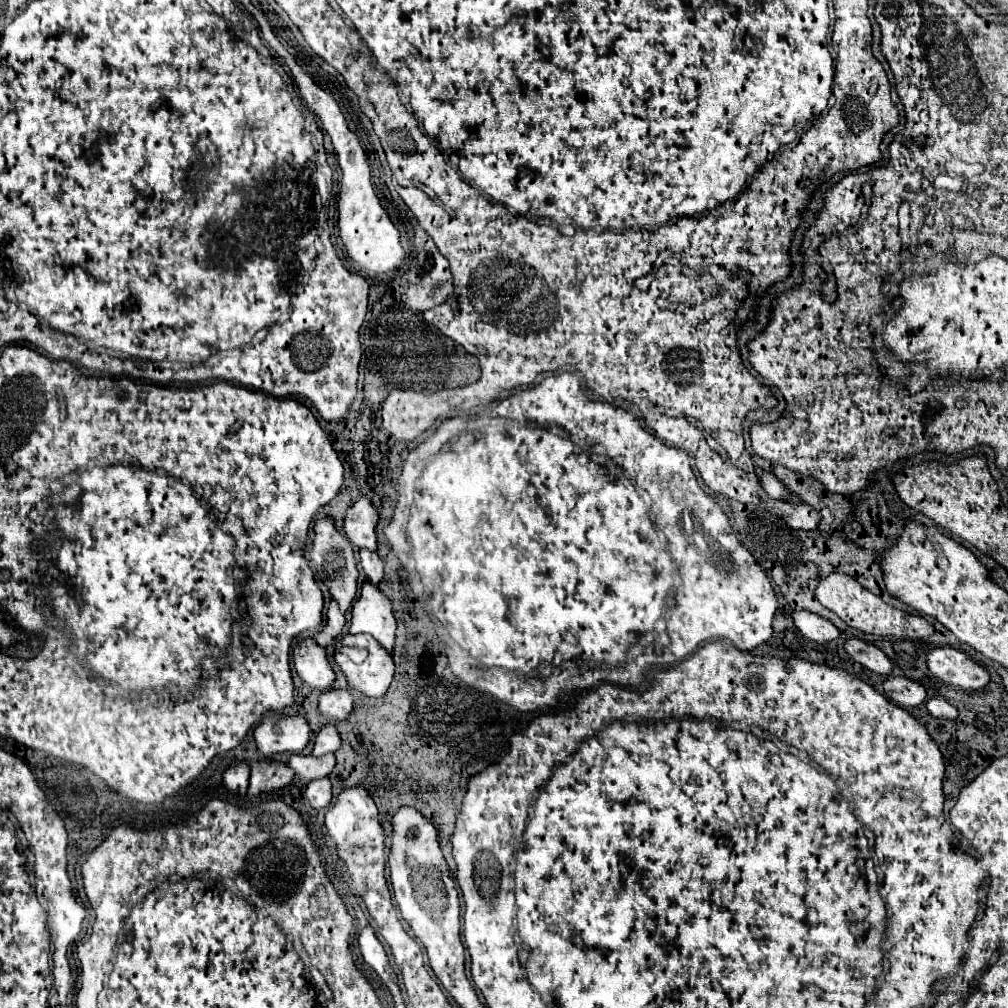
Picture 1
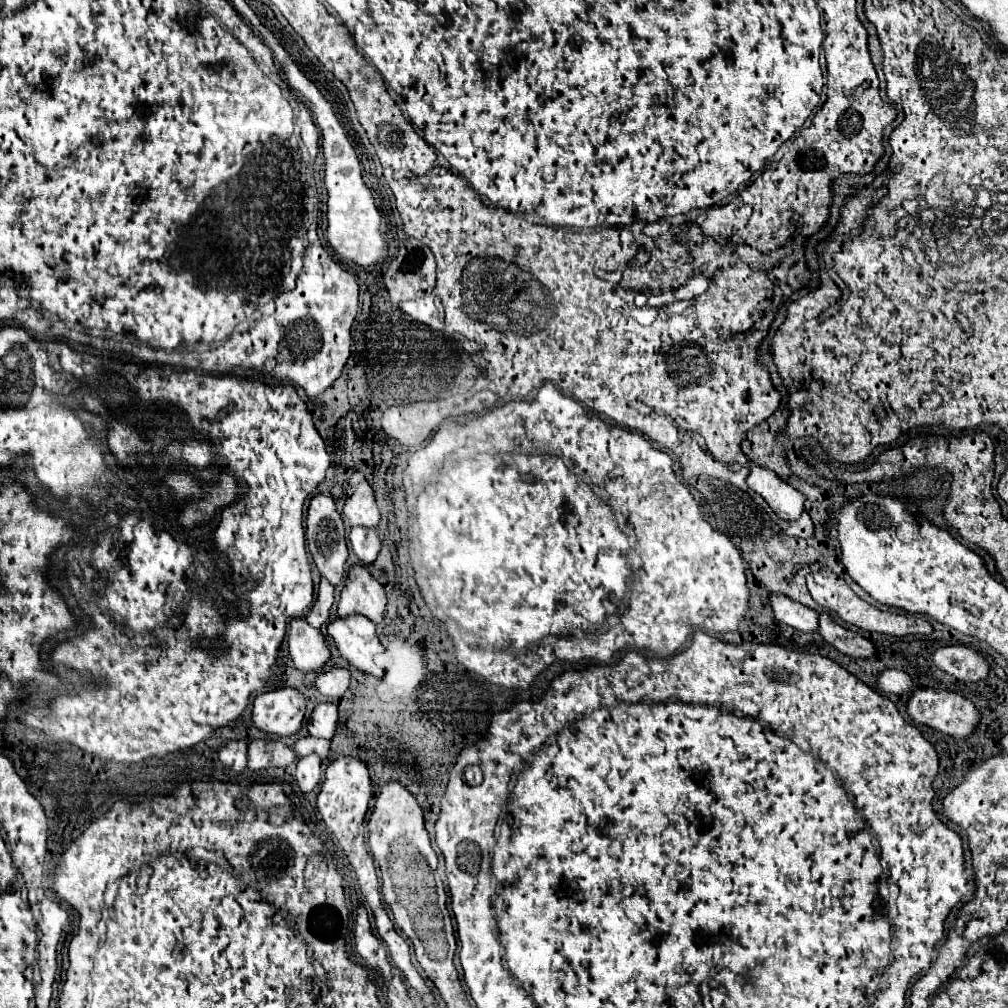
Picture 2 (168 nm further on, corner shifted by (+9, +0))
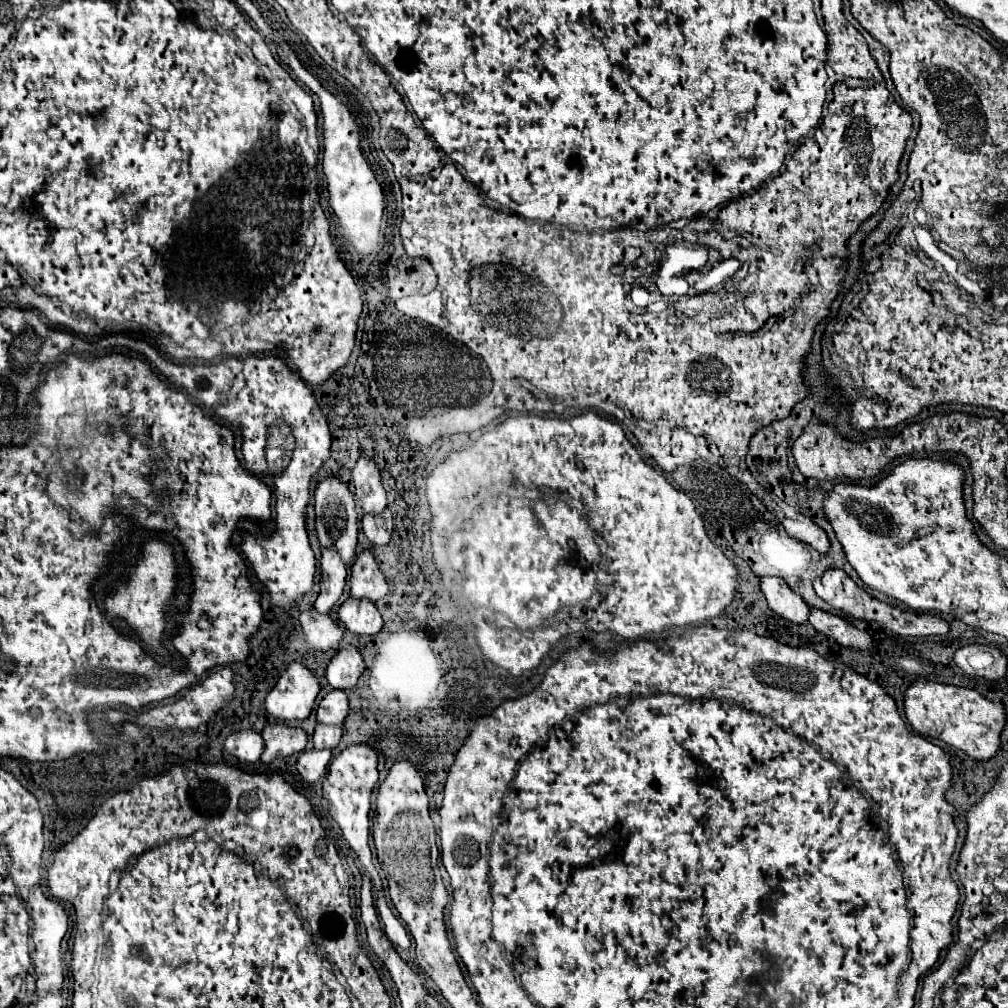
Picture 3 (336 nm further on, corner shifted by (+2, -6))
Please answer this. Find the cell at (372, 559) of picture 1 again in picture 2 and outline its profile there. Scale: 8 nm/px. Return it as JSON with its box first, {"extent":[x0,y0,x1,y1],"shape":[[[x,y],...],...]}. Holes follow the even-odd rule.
{"extent":[349,526,381,564],"shape":[[[353,526],[349,530],[349,540],[353,546],[353,552],[359,556],[363,564],[373,564],[379,550],[381,540],[377,534],[377,528],[365,528],[365,526]]]}

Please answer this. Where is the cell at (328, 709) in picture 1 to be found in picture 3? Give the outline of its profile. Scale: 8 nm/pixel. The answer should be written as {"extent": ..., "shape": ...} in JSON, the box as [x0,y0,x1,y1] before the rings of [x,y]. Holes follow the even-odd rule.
{"extent":[326,646,364,690],"shape":[[[346,646],[338,650],[338,654],[330,660],[326,668],[326,682],[330,684],[332,690],[352,690],[358,682],[358,678],[364,672],[364,662],[362,656],[358,654],[356,648]]]}

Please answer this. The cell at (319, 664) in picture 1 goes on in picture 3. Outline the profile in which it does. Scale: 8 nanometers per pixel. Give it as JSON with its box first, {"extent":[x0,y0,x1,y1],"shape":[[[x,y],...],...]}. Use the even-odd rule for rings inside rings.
{"extent":[300,608,342,654],"shape":[[[310,608],[300,614],[300,624],[304,640],[310,648],[314,648],[320,654],[338,650],[342,640],[342,630],[330,616],[322,616],[314,608]]]}

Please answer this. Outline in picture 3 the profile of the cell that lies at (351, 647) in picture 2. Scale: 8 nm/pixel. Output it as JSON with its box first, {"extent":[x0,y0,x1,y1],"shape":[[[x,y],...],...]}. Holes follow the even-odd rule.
{"extent":[338,598,382,636],"shape":[[[348,598],[338,610],[338,622],[358,636],[376,636],[382,630],[382,616],[368,600]]]}

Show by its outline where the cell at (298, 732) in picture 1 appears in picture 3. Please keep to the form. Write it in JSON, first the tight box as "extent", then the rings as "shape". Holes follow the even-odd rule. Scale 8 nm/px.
{"extent":[266,662,320,724],"shape":[[[292,662],[266,696],[266,714],[282,724],[302,722],[310,716],[318,692],[320,684],[314,674],[306,666]]]}

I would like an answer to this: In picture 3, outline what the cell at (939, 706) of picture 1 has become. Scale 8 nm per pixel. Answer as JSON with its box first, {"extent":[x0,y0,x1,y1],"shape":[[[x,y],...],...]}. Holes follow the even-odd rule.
{"extent":[904,680,1004,760],"shape":[[[916,680],[904,694],[904,710],[910,726],[918,734],[940,738],[946,744],[964,750],[970,758],[988,760],[998,752],[1000,732],[1004,728],[1004,708],[1002,704],[986,700],[976,690]]]}

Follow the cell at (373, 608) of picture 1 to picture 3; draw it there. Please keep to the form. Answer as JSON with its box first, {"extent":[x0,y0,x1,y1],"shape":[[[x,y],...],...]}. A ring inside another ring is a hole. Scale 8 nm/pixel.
{"extent":[350,550,388,602],"shape":[[[370,550],[356,556],[350,572],[350,598],[378,602],[388,594],[384,574],[378,570],[376,558]]]}

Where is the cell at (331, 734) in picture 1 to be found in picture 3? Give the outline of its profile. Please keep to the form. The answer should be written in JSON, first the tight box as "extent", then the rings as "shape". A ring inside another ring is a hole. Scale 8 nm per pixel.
{"extent":[316,690,348,726],"shape":[[[334,690],[328,692],[316,710],[318,724],[330,724],[330,726],[344,726],[344,720],[348,716],[348,698],[346,692]]]}

